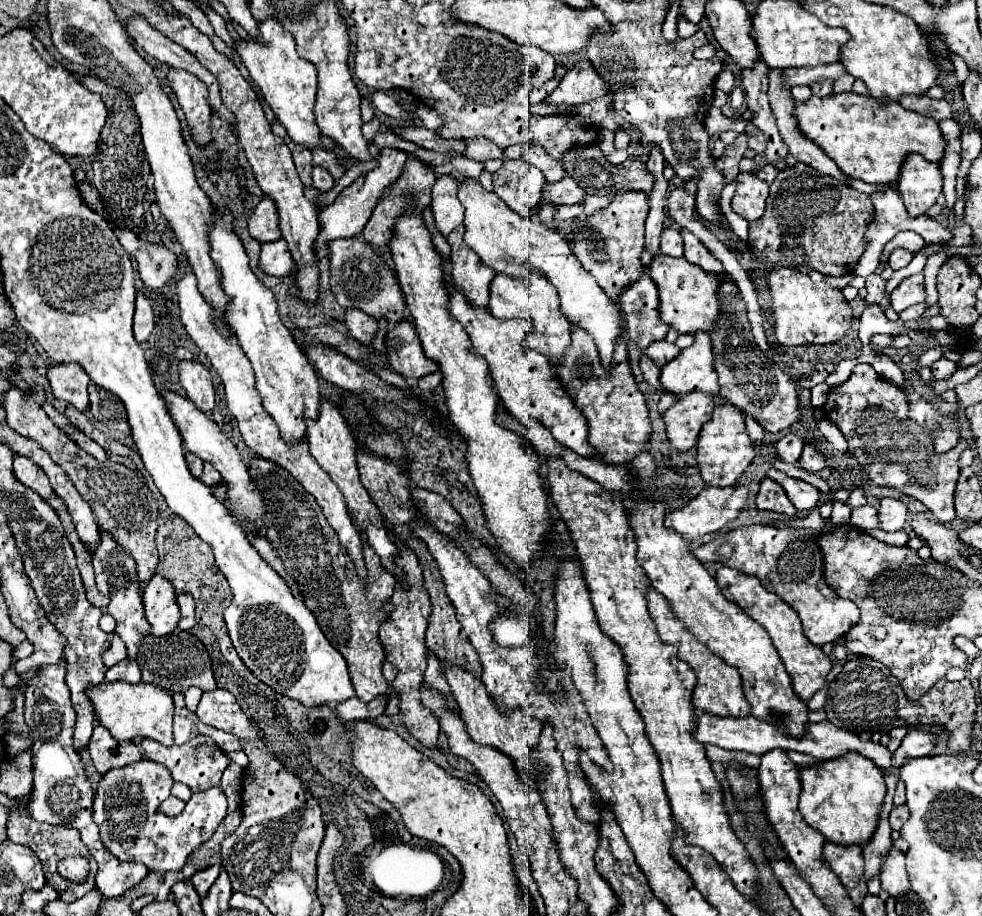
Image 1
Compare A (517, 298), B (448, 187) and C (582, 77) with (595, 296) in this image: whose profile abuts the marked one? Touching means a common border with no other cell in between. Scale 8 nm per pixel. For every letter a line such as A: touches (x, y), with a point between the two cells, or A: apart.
A: touches (549, 283)
B: touches (461, 203)
C: apart

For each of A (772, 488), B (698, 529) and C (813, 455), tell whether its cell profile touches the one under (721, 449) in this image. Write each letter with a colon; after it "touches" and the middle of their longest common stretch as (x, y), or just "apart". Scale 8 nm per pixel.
A: apart
B: touches (722, 487)
C: apart

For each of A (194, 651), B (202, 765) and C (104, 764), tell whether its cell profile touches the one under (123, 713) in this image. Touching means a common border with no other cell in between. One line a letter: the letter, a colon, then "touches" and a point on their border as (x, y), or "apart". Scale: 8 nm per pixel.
A: touches (158, 686)
B: touches (158, 742)
C: touches (112, 734)

